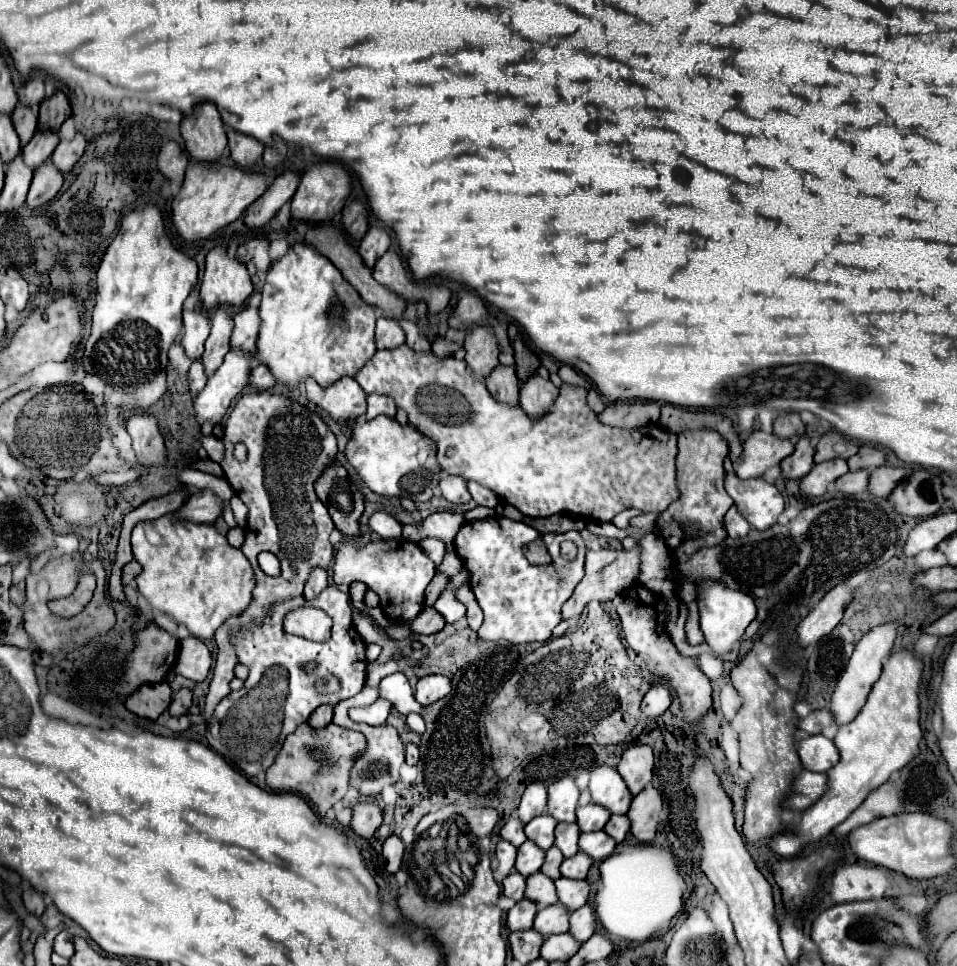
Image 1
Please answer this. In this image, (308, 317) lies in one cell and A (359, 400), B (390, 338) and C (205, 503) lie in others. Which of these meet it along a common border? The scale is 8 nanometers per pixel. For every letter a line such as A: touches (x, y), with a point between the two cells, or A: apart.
A: touches (328, 385)
B: touches (374, 333)
C: apart

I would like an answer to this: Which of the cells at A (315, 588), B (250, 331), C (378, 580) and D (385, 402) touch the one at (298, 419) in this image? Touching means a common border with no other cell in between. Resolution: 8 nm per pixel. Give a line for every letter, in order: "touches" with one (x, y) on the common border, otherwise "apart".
A: touches (309, 576)
B: apart
C: touches (333, 558)
D: apart

